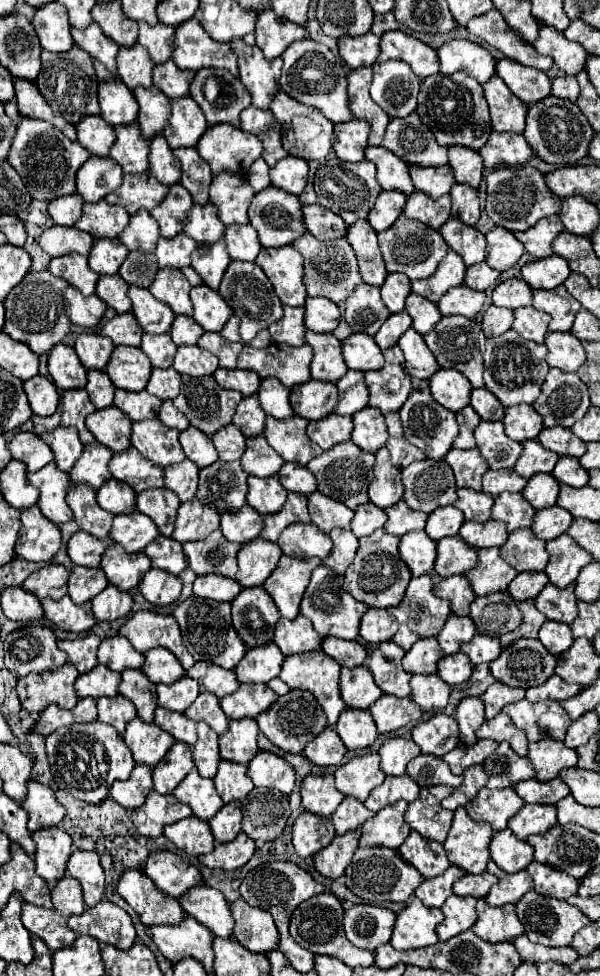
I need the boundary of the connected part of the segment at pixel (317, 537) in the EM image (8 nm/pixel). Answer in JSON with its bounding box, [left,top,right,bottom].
[278,524,332,560]

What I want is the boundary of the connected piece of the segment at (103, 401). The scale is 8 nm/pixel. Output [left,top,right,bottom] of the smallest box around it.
[86,370,114,408]

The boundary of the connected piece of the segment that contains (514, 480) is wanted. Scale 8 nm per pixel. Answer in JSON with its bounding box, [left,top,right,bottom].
[482,470,526,498]

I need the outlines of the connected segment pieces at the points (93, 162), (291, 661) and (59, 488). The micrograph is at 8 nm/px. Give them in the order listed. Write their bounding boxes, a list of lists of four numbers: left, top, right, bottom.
[[76,158,122,202],[278,650,346,728],[28,462,74,524]]

